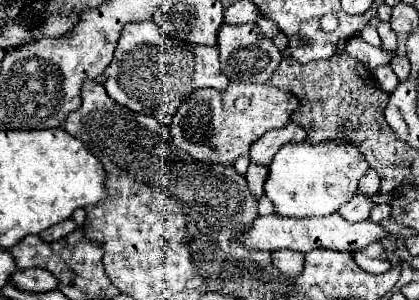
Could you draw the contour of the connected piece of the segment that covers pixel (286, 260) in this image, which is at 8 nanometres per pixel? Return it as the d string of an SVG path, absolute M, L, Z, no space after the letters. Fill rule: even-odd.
M277 250L273 252L273 264L285 272L285 276L297 276L301 274L303 268L303 256L301 252L293 252L293 250Z

